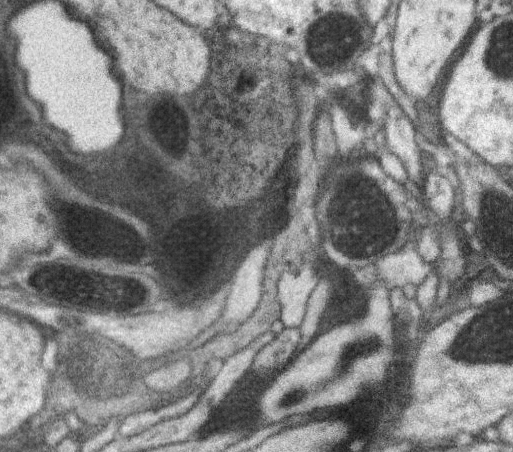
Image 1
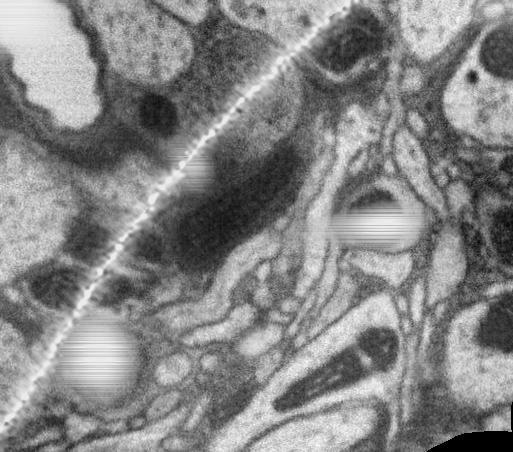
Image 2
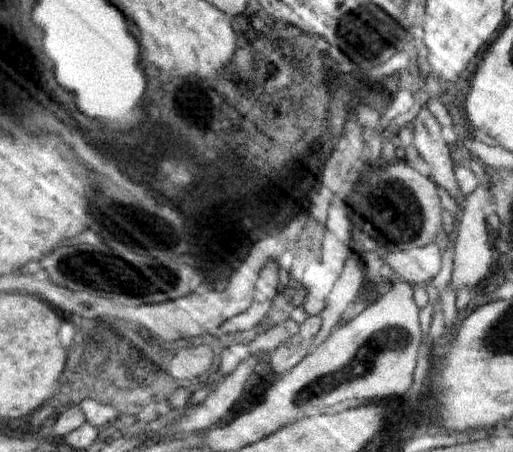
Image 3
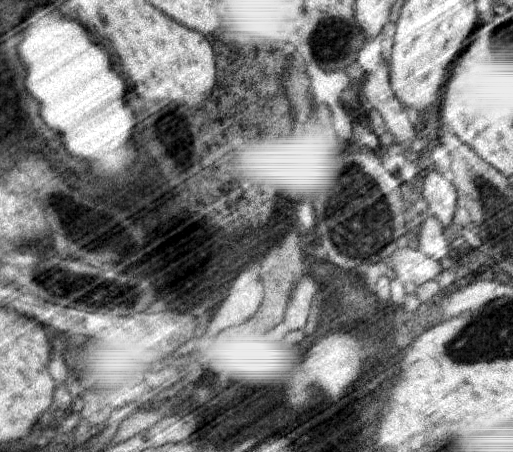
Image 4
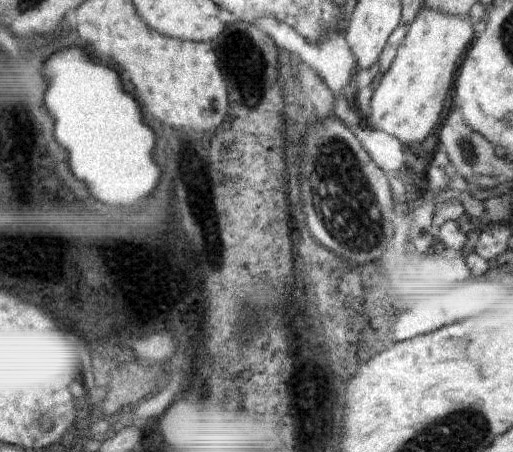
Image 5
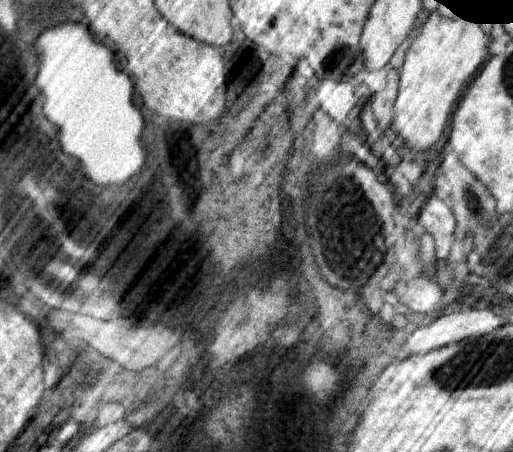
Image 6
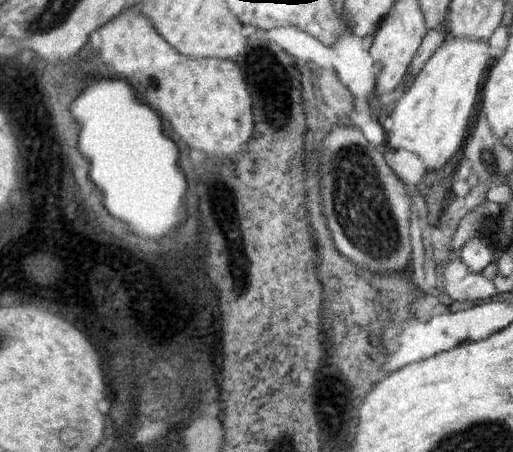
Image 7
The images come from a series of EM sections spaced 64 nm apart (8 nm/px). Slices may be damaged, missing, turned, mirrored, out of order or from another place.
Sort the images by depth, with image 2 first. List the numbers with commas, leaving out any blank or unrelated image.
2, 3, 1, 4, 6, 5, 7

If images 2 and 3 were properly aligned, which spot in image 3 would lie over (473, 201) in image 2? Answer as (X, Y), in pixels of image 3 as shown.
(495, 200)

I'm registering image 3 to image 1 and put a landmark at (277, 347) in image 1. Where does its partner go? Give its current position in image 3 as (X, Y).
(299, 338)

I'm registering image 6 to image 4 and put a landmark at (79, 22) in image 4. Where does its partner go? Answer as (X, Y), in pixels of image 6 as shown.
(90, 23)

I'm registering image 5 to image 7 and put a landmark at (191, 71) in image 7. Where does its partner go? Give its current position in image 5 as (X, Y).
(168, 57)

